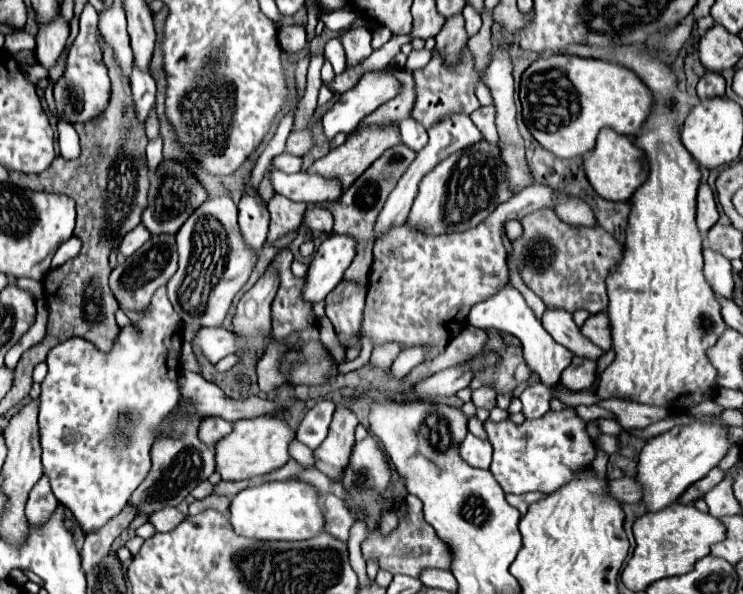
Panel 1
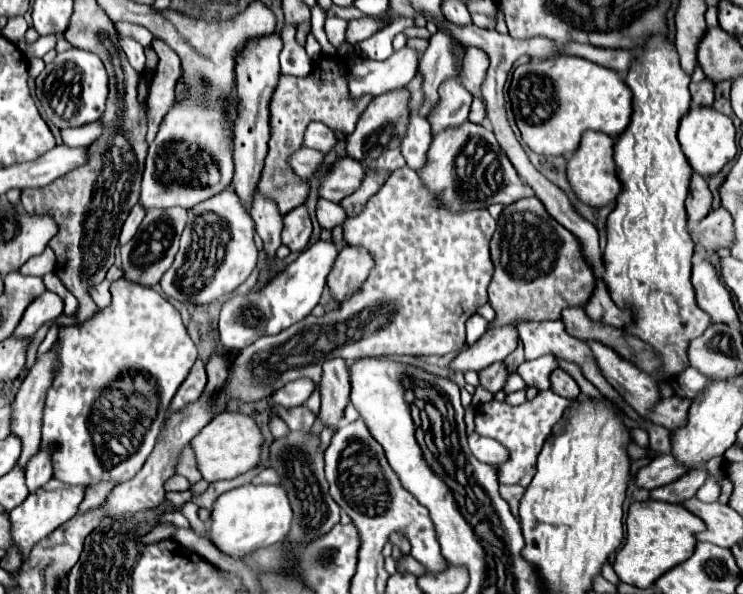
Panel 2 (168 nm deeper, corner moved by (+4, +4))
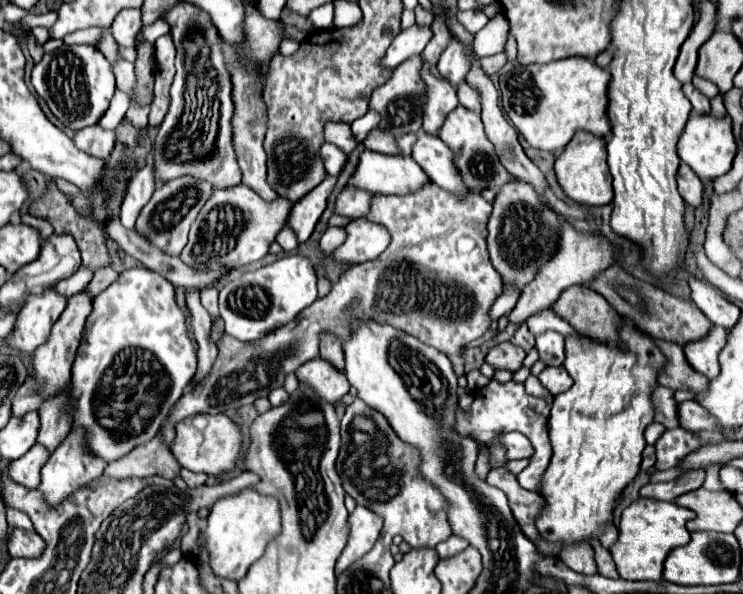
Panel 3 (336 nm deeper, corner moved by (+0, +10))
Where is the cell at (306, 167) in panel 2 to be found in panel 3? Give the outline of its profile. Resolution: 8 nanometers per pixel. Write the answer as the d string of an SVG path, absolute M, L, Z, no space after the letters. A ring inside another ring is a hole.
M326 142L320 148L320 156L322 156L322 162L324 162L326 172L330 176L338 176L340 170L342 170L342 166L344 166L344 162L346 162L346 154L340 148L336 148L334 144L328 144Z

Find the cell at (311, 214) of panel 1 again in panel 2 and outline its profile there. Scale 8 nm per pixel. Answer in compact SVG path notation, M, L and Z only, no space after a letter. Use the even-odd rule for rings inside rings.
M324 198L318 200L318 208L316 208L316 216L318 216L318 222L322 228L326 230L334 230L336 226L342 226L344 220L348 218L346 210L340 206L340 204L334 204L334 202L328 202Z

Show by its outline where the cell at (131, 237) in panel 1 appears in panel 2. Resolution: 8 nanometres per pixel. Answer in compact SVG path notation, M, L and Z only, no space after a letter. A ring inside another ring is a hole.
M136 204L136 206L130 210L130 214L128 214L128 218L126 218L124 226L122 226L122 232L120 232L120 244L126 244L126 242L132 240L132 236L136 234L136 230L138 230L144 214L146 214L146 212L144 212L144 208L142 208L140 204Z

